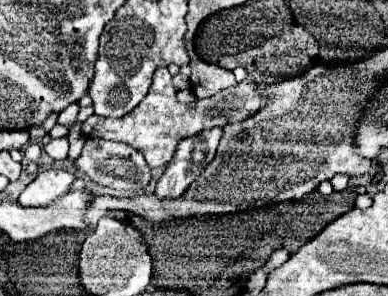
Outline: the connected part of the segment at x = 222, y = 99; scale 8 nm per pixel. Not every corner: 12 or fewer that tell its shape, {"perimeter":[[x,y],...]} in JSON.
{"perimeter":[[168,68],[124,118],[92,116],[84,136],[124,142],[150,168],[180,140],[254,116],[256,82],[180,104]]}

